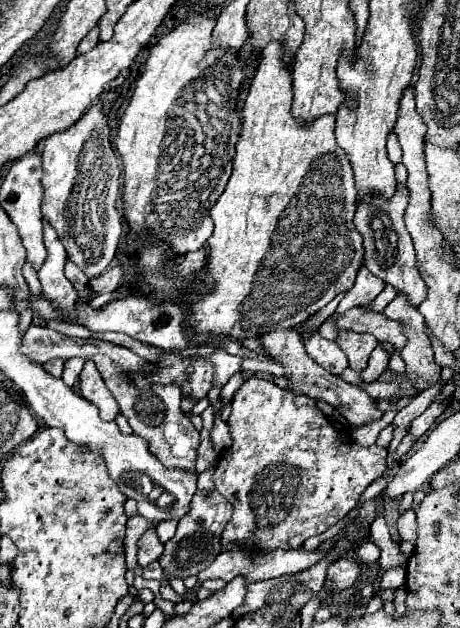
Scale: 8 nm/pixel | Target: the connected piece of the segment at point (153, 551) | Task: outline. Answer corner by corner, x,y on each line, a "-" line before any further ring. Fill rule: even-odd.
155,528
145,530
145,534
139,538
137,544
139,544
137,560
139,560
139,566
141,566
141,568
145,568
147,564
151,564
153,560
159,560
161,550
163,550
163,544
159,542
159,536
157,536

